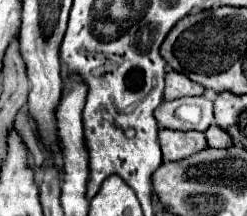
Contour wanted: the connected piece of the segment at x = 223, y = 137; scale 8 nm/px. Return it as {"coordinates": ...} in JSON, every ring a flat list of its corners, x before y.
{"coordinates":[[211,125,209,131,205,131,205,139,207,139,207,145,209,147,219,147,219,149,225,149,225,147,231,147,231,137,223,131,223,129,217,129,217,125]]}

